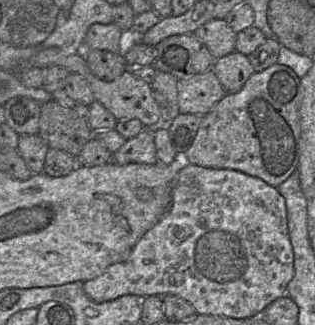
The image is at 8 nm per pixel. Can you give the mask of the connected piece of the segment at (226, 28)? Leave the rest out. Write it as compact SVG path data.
M225 19L210 20L198 27L193 33L204 42L215 60L236 51L237 33Z

